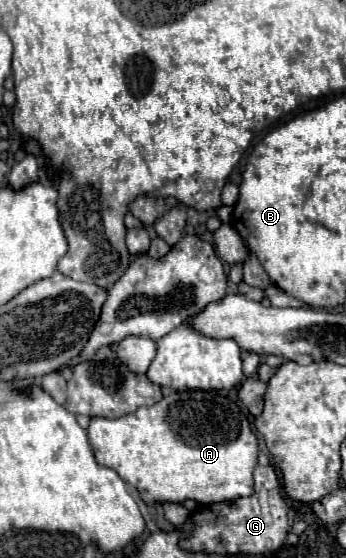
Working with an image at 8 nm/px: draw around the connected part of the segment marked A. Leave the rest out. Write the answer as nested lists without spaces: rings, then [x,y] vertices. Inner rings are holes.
[[[171,391],[155,405],[139,407],[135,413],[119,419],[91,417],[87,437],[97,463],[115,469],[125,483],[137,489],[141,501],[147,505],[183,503],[187,499],[211,505],[253,495],[253,469],[259,453],[257,437],[245,413],[231,399],[215,391]]]

